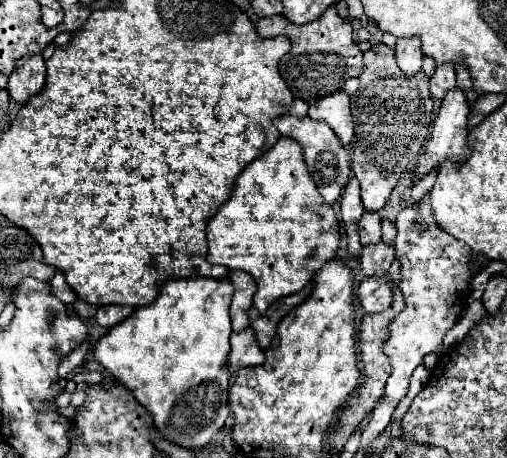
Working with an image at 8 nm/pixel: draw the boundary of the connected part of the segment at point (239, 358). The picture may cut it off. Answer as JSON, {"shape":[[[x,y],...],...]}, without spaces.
{"shape":[[[246,328],[244,332],[232,332],[232,350],[228,356],[228,370],[230,376],[234,376],[244,366],[254,366],[264,362],[264,352],[258,346],[252,328]]]}

